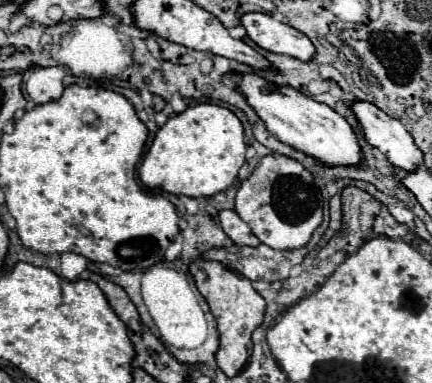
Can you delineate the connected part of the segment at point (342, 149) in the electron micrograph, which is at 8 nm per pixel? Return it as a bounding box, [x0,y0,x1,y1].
[231,73,363,167]

